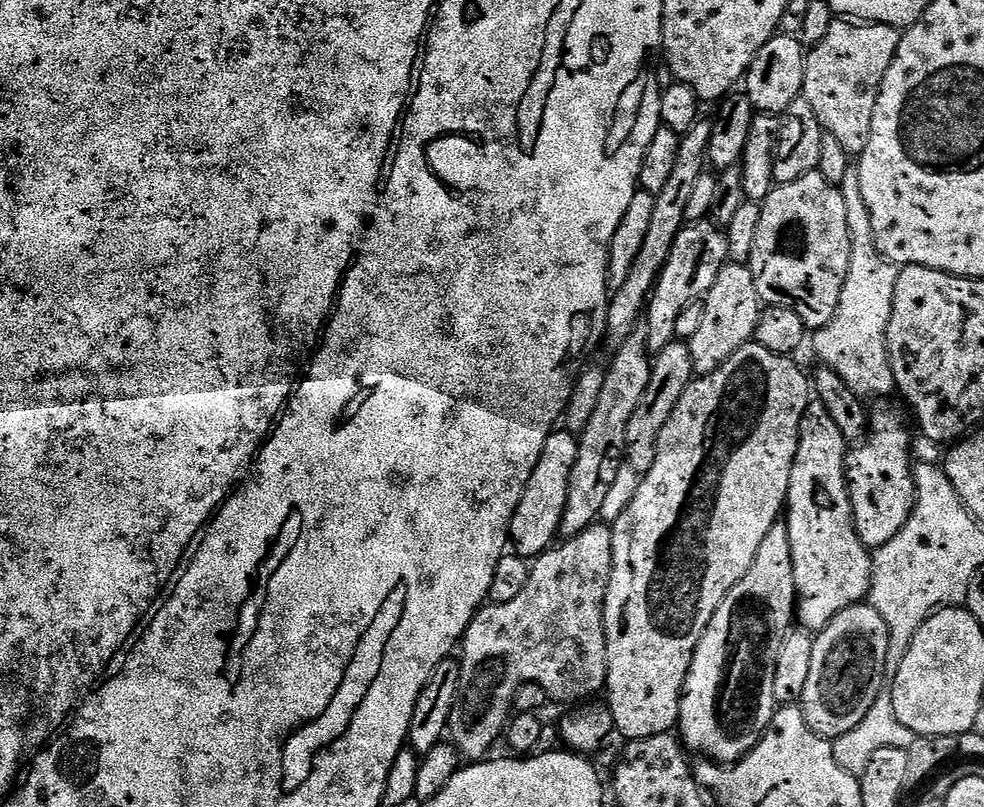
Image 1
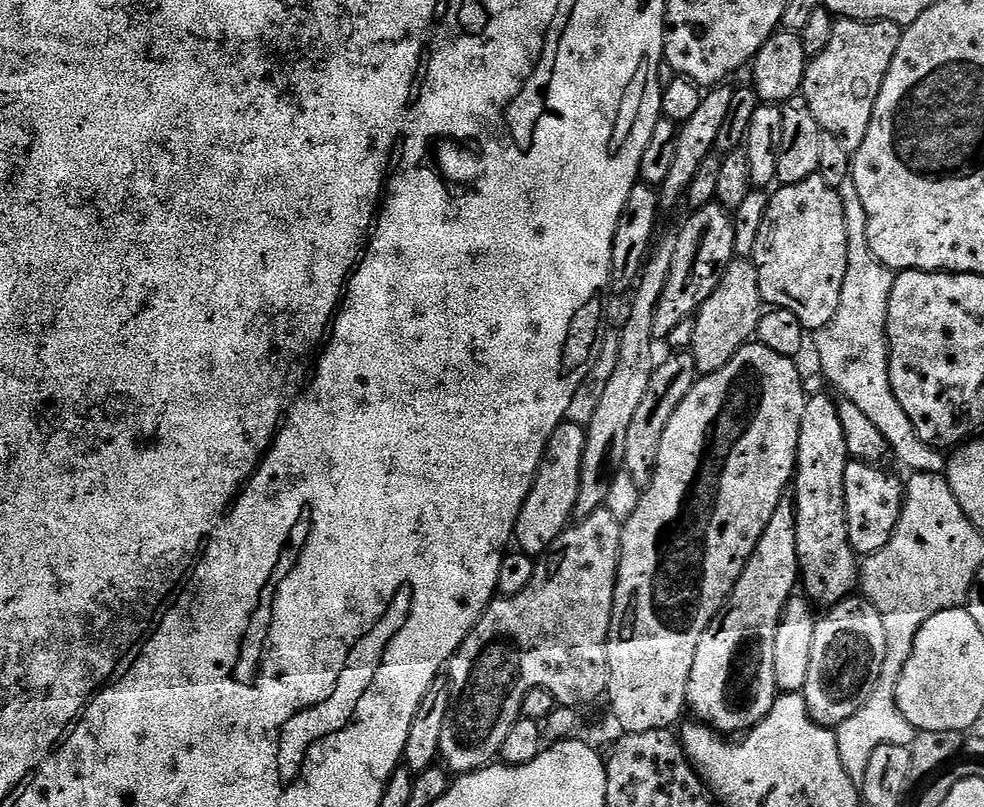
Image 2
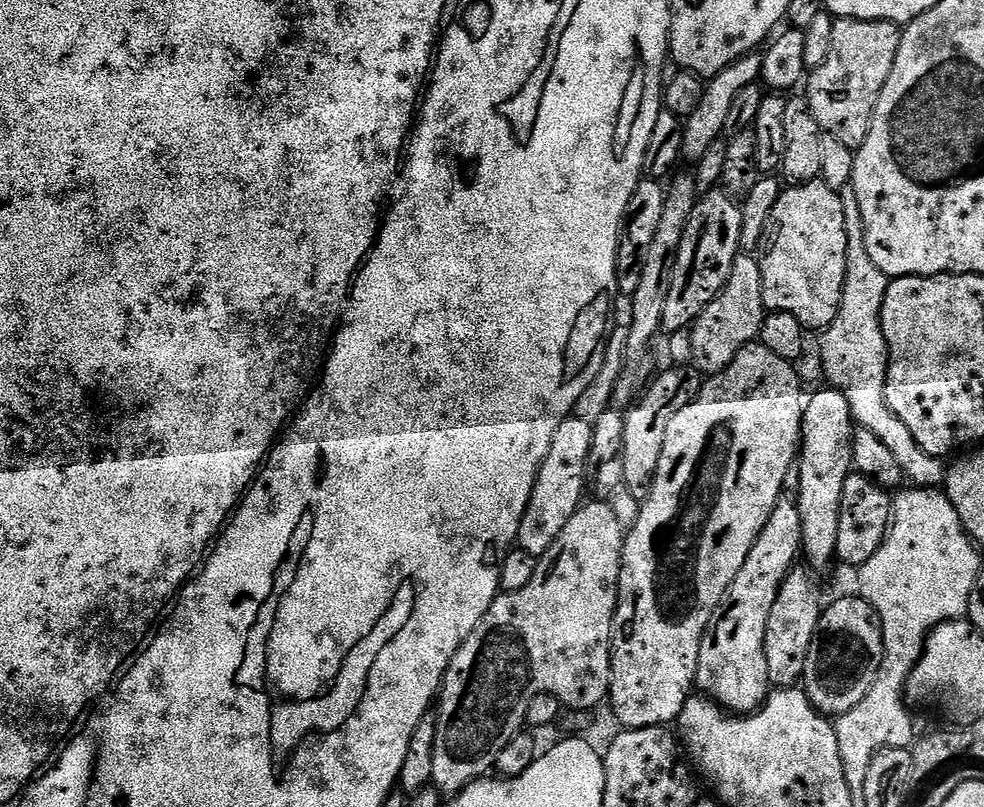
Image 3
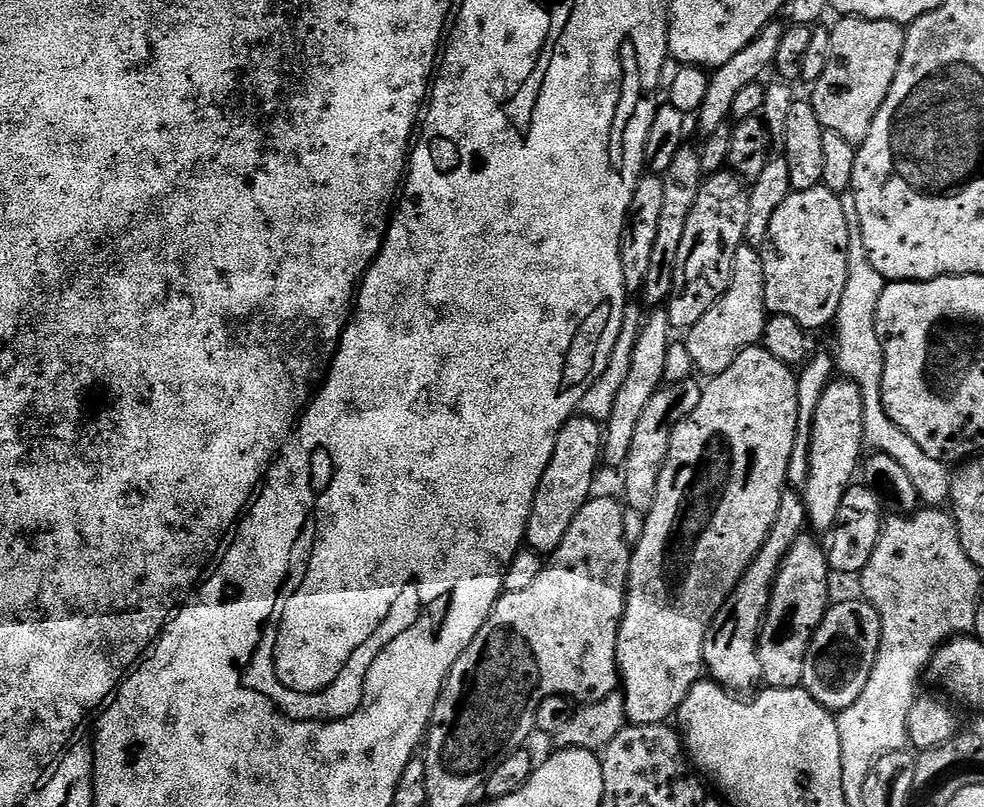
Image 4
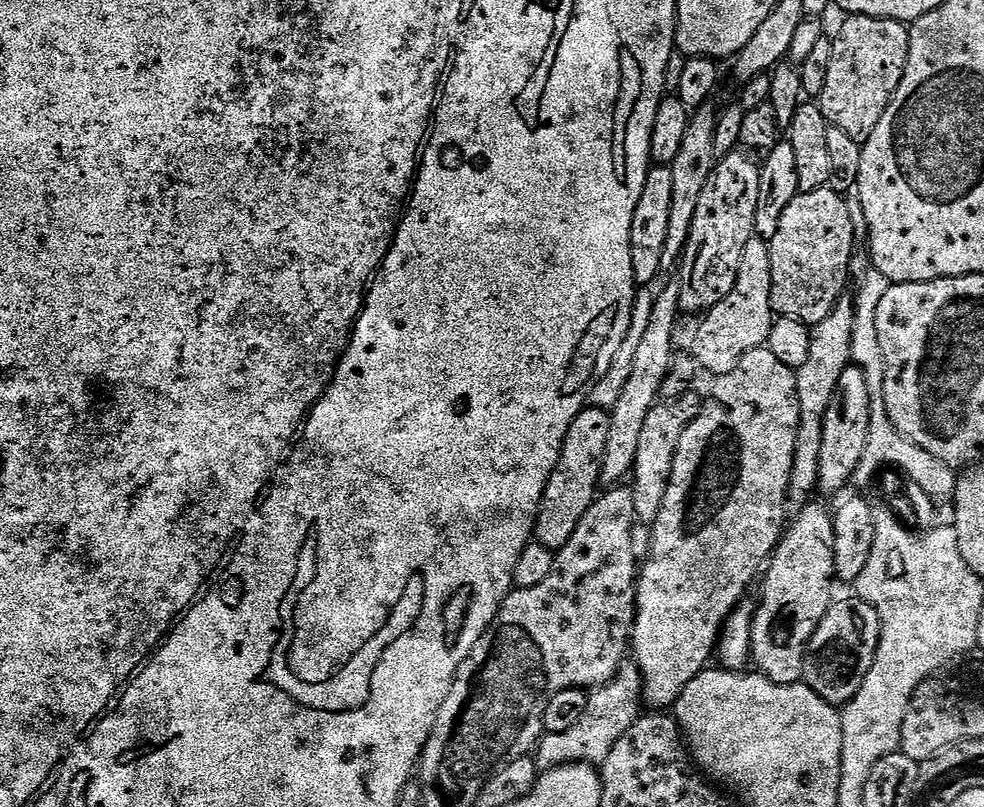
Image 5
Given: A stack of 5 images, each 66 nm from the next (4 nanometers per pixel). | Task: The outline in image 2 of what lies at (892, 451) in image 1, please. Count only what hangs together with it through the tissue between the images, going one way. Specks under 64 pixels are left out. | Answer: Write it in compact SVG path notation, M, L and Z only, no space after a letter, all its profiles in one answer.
M849 459L844 471L844 501L846 502L846 530L850 546L857 557L867 558L882 550L895 534L905 502L905 485L896 476L883 472L883 467Z

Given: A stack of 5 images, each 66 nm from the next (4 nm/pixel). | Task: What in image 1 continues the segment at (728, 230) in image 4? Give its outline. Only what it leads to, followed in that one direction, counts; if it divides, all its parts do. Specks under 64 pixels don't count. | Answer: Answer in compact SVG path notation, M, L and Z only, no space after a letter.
M692 222L674 238L670 258L656 279L656 286L648 297L642 323L646 326L646 342L649 353L655 354L666 350L677 339L678 318L690 302L699 300L714 286L718 270L729 263L727 235L715 223Z

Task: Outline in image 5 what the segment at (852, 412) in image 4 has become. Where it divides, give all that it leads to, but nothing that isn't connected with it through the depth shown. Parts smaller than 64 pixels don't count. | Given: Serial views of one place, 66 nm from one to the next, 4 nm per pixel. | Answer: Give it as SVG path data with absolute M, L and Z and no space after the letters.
M849 366L846 370L842 370L842 378L834 390L834 398L830 398L830 408L826 410L826 418L822 422L822 454L818 454L818 488L821 493L824 491L826 495L832 496L853 483L853 476L866 450L870 420L870 393L869 387L866 386L866 374L861 368Z

